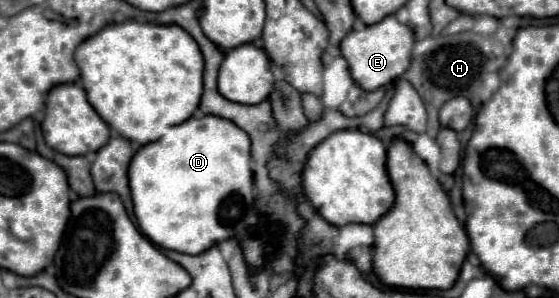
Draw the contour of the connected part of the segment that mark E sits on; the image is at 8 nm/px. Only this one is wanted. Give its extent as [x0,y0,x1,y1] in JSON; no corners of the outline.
[340,16,414,90]

